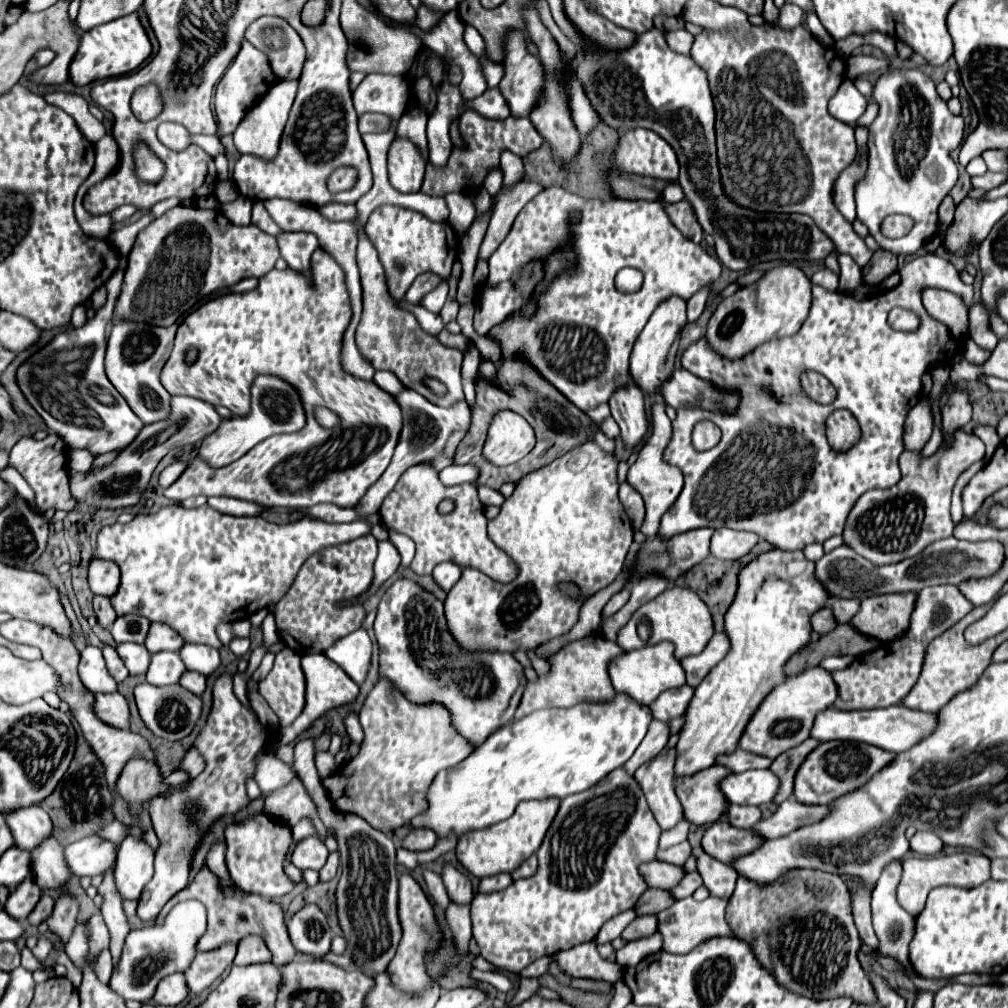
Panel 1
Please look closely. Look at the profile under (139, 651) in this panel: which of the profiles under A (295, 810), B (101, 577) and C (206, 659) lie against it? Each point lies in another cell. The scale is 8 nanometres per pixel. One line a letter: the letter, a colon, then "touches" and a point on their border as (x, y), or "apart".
A: apart
B: apart
C: apart

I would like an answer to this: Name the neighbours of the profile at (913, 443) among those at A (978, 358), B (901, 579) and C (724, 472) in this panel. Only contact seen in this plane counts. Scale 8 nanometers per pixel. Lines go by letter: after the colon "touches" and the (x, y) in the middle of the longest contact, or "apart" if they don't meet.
A: apart
B: apart
C: touches (904, 421)

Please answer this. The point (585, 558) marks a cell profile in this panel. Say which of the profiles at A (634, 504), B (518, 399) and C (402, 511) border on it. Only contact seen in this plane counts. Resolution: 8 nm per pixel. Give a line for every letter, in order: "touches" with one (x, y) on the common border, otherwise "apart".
A: touches (623, 509)
B: touches (553, 459)
C: touches (504, 552)

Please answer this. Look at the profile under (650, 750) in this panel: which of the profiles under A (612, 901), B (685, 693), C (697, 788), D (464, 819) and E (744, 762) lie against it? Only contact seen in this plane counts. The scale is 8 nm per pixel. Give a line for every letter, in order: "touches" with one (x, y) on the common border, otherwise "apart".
A: touches (626, 771)
B: touches (660, 720)
C: apart
D: touches (639, 744)
E: apart

